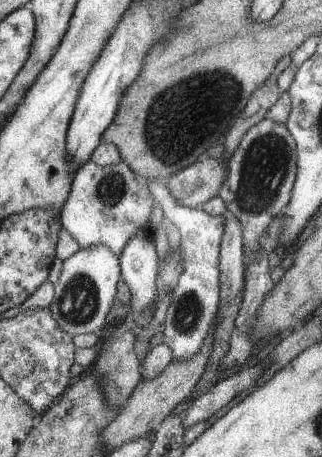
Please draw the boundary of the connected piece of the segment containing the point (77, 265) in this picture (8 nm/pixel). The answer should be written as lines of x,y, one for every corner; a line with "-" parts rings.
103,244
80,248
63,261
59,278
53,284
54,298
48,307
58,326
72,336
89,332
100,333
113,305
120,278
119,256

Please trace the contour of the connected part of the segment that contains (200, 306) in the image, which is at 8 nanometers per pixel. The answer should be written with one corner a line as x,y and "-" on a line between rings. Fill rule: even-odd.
152,179
147,186
161,205
164,221
172,222
180,233
178,250
183,258
183,271
171,294
160,339
172,349
173,360
185,361
198,352
219,312
221,289
219,247
227,224
224,215
210,215
203,210
191,209
178,203
165,181
158,182
157,179

